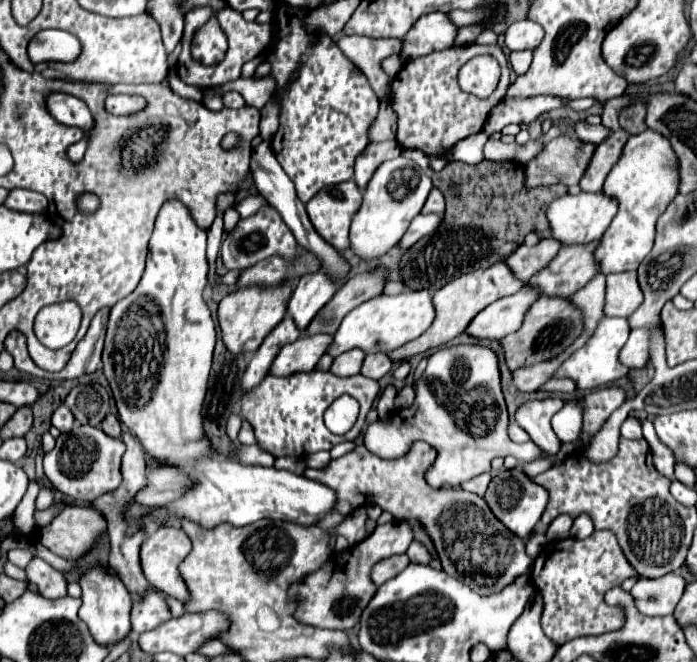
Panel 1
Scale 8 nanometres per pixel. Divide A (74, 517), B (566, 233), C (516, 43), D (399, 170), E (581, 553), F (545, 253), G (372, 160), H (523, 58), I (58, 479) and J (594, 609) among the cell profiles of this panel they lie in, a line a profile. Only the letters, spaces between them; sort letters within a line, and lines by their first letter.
A
B
C
D
E J
F
G
H
I

